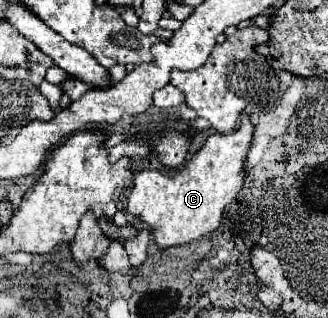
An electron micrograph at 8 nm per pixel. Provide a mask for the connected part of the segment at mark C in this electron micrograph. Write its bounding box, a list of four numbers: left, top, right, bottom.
[127,116,253,246]

